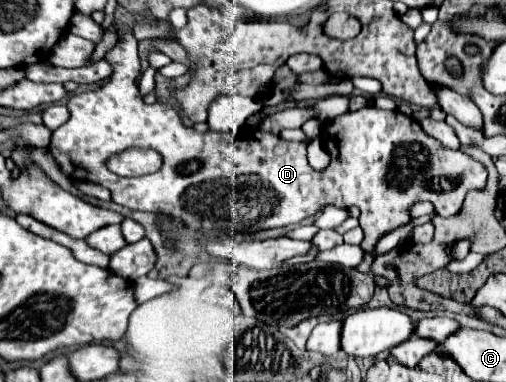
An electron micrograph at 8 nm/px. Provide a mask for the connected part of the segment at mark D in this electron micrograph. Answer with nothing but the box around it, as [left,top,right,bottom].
[49,31,487,273]

